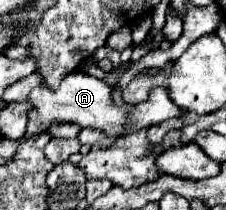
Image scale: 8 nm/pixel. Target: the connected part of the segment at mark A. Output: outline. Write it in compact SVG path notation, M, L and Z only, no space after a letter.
M71 72L61 80L61 86L57 90L51 90L49 86L37 86L29 92L27 104L29 108L29 126L27 126L27 134L25 136L33 136L39 134L43 130L49 130L51 124L55 122L77 122L81 128L97 128L101 132L105 132L107 136L121 136L127 134L129 130L141 130L141 128L149 128L155 126L163 120L169 118L177 118L181 112L181 108L177 104L173 104L173 100L169 98L165 88L155 88L149 94L149 100L137 106L125 104L123 108L115 106L109 100L111 94L111 86L105 80L97 80L89 74L83 72Z

